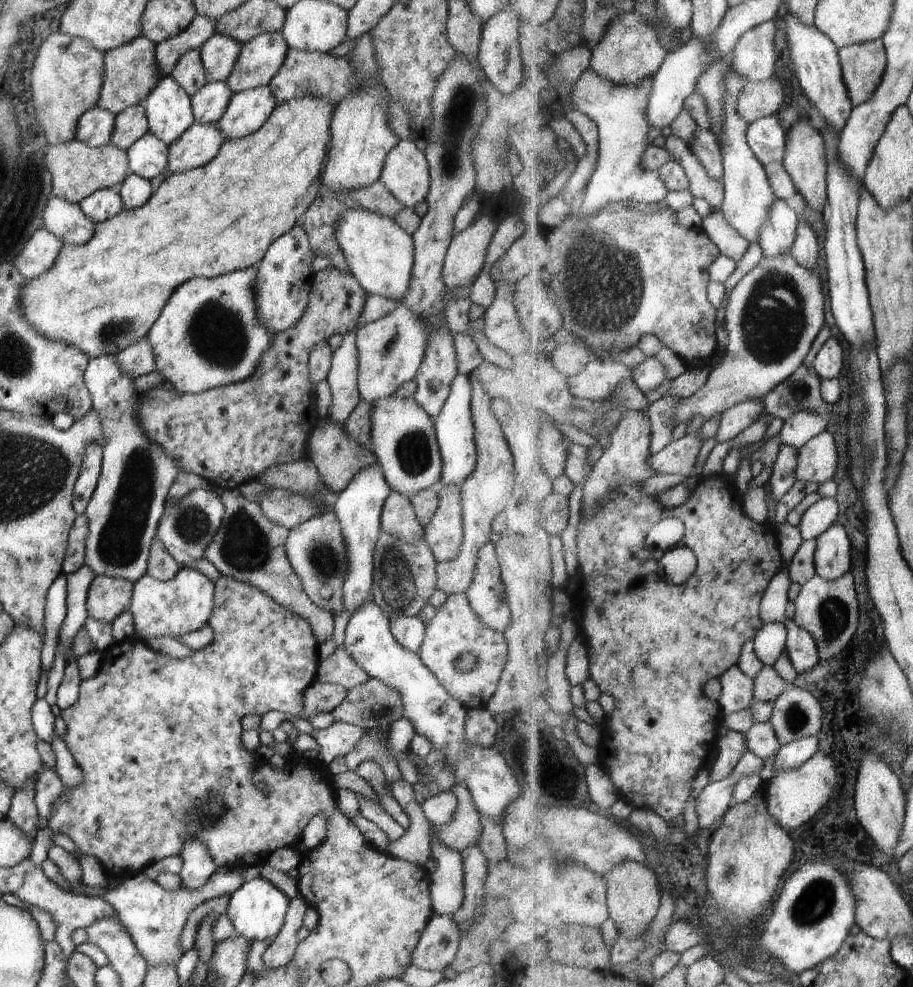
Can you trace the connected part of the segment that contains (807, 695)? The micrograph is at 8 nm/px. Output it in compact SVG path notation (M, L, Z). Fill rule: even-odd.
M796 685L789 686L789 689L778 698L775 704L756 702L752 712L754 712L754 720L757 723L774 723L778 738L783 746L798 739L808 738L808 736L820 736L822 728L824 728L824 710L820 700L812 692Z

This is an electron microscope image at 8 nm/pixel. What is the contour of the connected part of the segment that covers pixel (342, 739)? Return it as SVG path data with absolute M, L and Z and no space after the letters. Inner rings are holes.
M298 716L290 718L292 727L295 727L299 735L310 735L316 739L320 748L318 750L318 760L328 766L334 758L348 756L352 748L358 744L358 740L366 734L370 728L360 728L356 724L334 722L324 730L314 730L308 720Z

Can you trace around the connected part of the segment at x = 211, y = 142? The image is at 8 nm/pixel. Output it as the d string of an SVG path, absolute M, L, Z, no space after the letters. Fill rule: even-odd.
M194 123L172 146L168 146L168 168L164 174L150 181L155 190L164 182L167 176L196 170L208 164L218 154L220 146L224 144L224 134L214 124Z

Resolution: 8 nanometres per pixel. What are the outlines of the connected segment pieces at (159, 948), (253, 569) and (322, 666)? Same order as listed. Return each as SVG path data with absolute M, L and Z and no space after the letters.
M259 866L248 867L247 869L220 869L210 876L208 882L200 890L186 890L184 886L164 889L141 871L132 879L125 879L125 881L120 882L112 890L106 888L104 896L99 897L116 908L116 912L118 912L122 924L131 936L138 954L146 960L147 966L166 966L166 964L176 966L184 955L184 950L180 946L180 936L182 936L186 922L194 908L198 908L200 904L204 904L208 900L231 895L243 883L258 878L258 874L260 874Z
M238 489L223 491L220 500L225 506L222 526L216 532L214 540L206 548L206 559L212 562L222 576L234 578L238 582L250 584L270 596L276 604L290 610L294 616L300 616L310 626L310 632L319 647L333 637L333 618L318 608L302 590L302 584L292 570L286 554L286 541L289 530L270 522L258 502L246 500Z
M343 643L330 658L320 660L316 677L320 682L341 685L347 691L370 678L346 653Z

